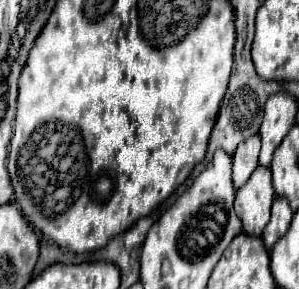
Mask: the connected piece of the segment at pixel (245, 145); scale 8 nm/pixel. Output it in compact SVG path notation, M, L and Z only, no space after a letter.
M256 135L238 145L232 157L234 159L234 167L232 167L234 187L242 187L252 175L252 171L258 167L258 151L260 151L260 139L256 139Z

